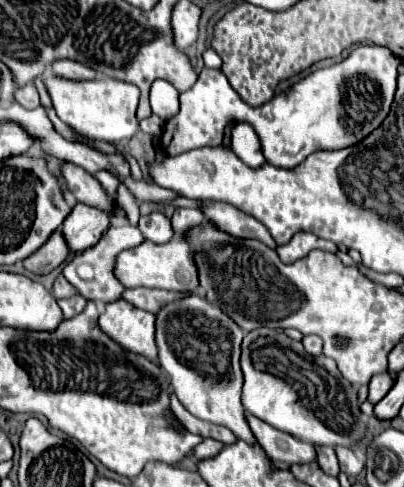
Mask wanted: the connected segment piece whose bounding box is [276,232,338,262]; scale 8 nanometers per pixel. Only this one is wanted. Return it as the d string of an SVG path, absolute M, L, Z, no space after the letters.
M306 232L296 234L284 246L276 246L276 252L278 252L278 256L280 256L282 262L296 262L296 260L300 260L302 256L306 256L312 250L324 250L324 252L336 254L338 246L334 242L330 242L330 240L316 238L314 234L306 234Z

